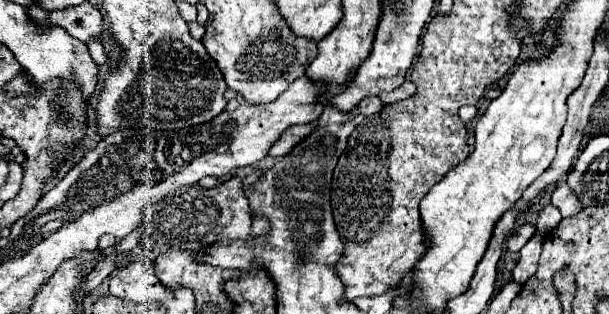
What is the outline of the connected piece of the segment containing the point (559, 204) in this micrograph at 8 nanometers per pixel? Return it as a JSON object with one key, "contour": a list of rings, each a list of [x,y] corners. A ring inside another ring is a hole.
{"contour":[[[561,183],[553,191],[551,205],[555,205],[561,211],[562,218],[571,217],[571,215],[575,215],[575,213],[579,213],[583,209],[583,205],[579,203],[579,199],[575,197],[575,193],[569,189],[567,183]]]}

